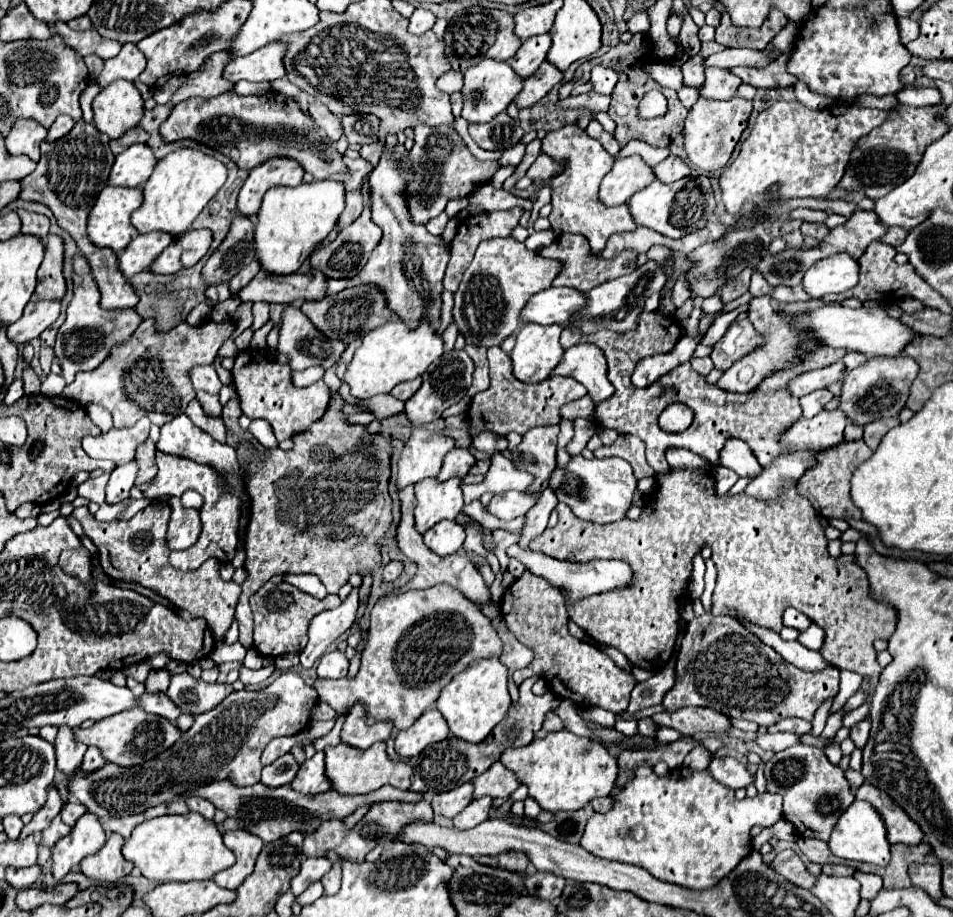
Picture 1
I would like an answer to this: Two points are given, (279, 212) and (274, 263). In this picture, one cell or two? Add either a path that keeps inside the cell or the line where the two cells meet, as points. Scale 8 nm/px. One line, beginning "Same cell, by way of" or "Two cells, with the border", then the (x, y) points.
Same cell, by way of (281, 238)

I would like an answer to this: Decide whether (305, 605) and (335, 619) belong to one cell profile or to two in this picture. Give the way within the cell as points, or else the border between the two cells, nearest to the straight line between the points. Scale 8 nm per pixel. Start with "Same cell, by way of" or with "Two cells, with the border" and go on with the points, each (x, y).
Two cells, with the border (299, 654), (307, 646), (308, 628), (311, 619), (323, 611), (336, 609), (342, 603), (342, 600)

